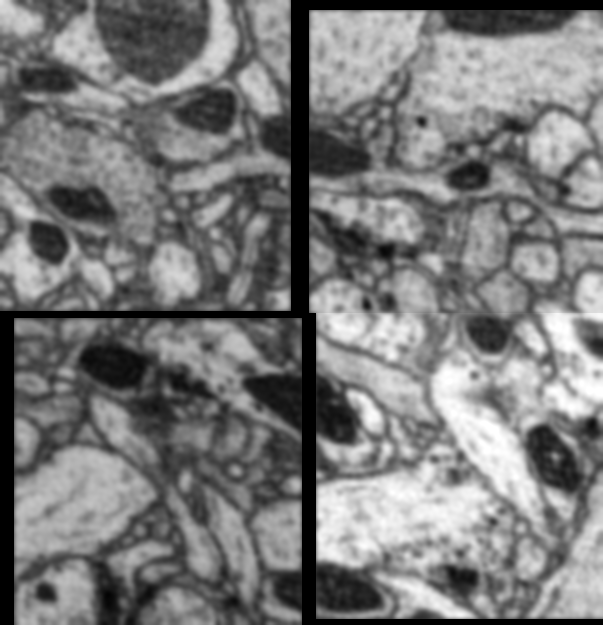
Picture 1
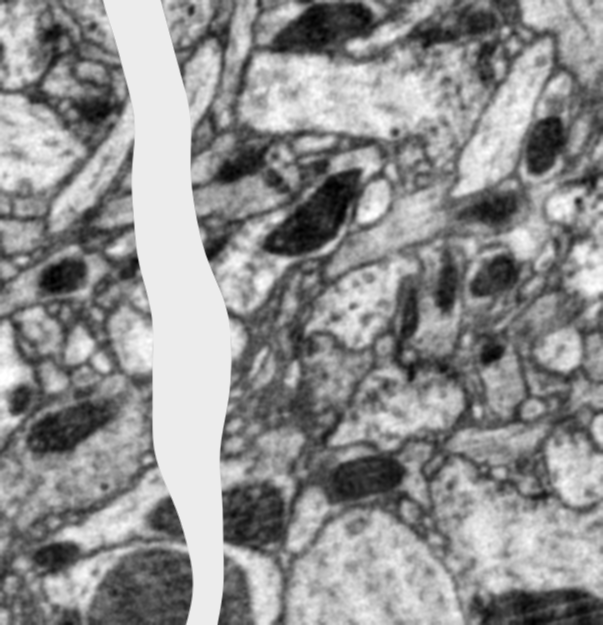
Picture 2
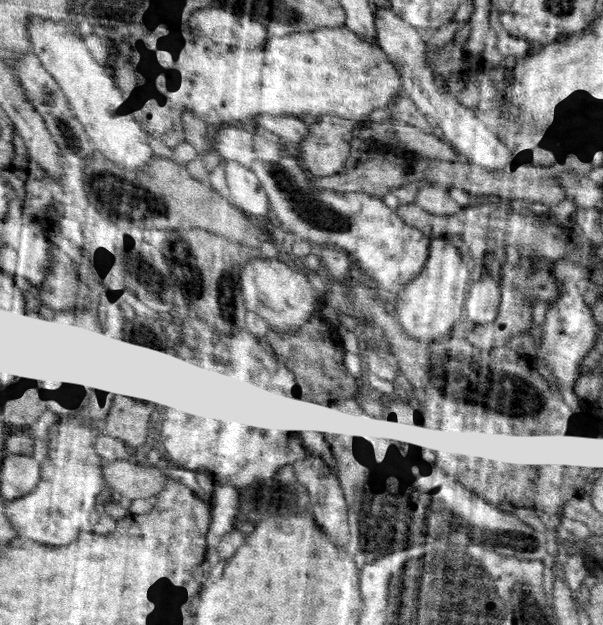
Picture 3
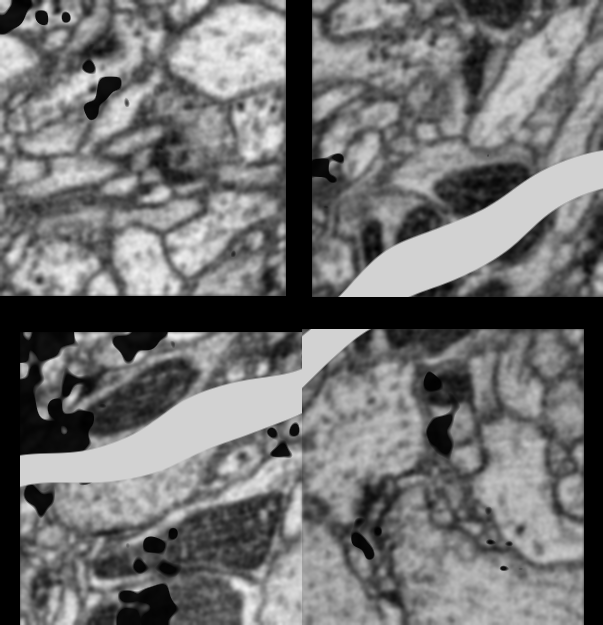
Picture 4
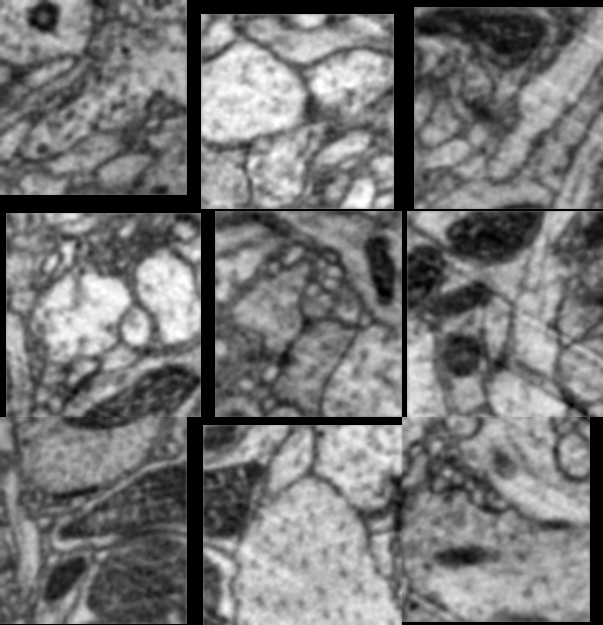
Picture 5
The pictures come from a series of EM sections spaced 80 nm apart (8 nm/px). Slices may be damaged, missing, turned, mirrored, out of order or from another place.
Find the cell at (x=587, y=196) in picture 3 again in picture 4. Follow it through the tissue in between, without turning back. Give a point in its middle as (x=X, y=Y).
(x=24, y=169)

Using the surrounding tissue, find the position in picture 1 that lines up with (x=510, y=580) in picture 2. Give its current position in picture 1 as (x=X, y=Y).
(x=480, y=44)

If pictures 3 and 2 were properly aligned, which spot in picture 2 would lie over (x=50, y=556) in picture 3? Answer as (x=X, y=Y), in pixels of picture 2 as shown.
(x=589, y=516)

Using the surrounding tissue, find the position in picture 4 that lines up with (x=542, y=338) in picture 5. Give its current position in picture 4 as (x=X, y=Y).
(x=527, y=372)

